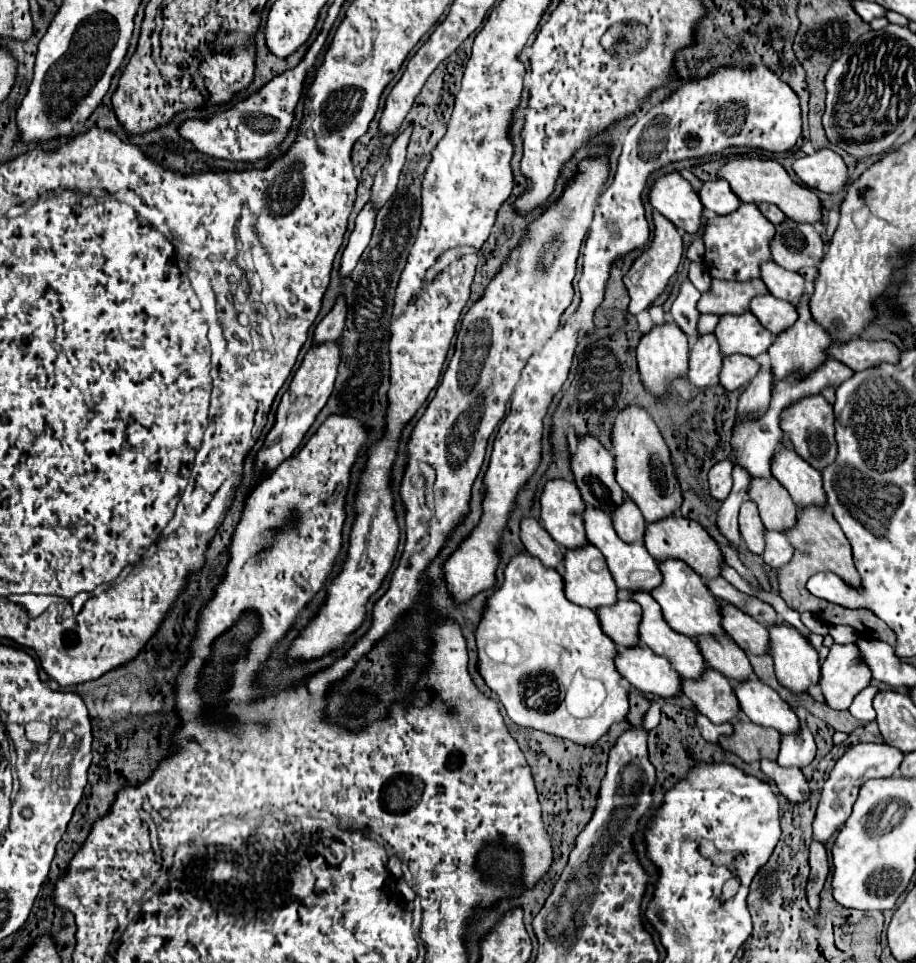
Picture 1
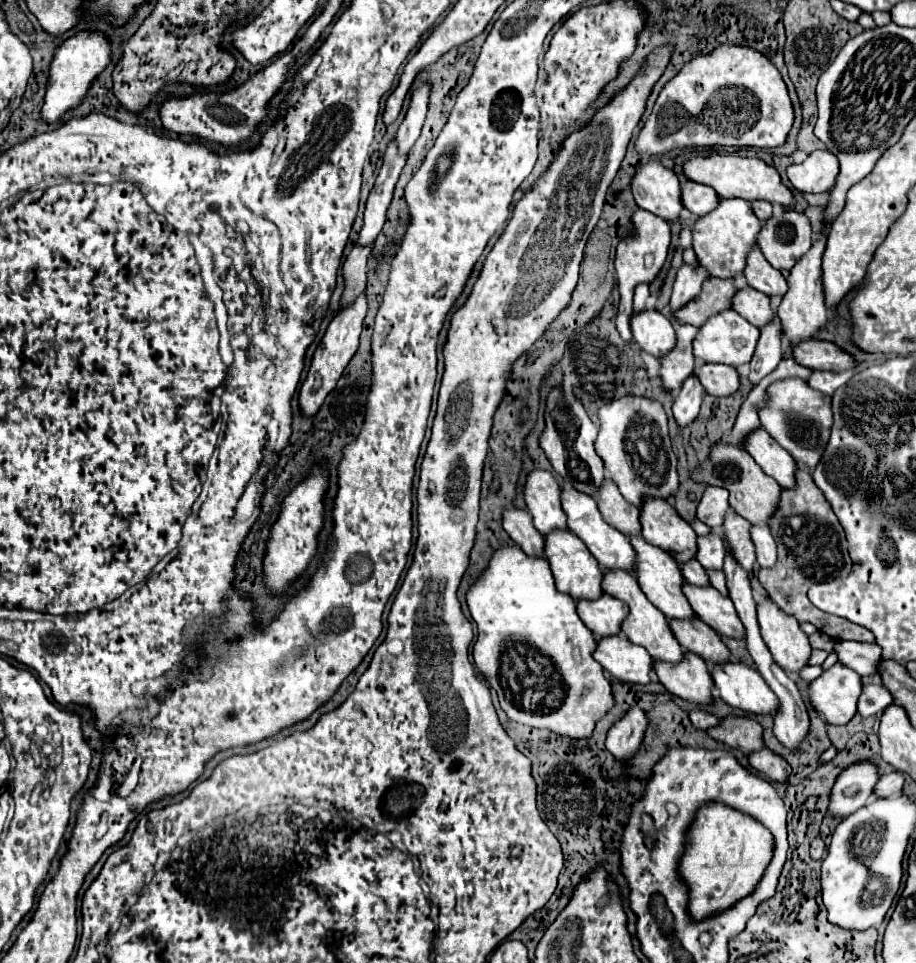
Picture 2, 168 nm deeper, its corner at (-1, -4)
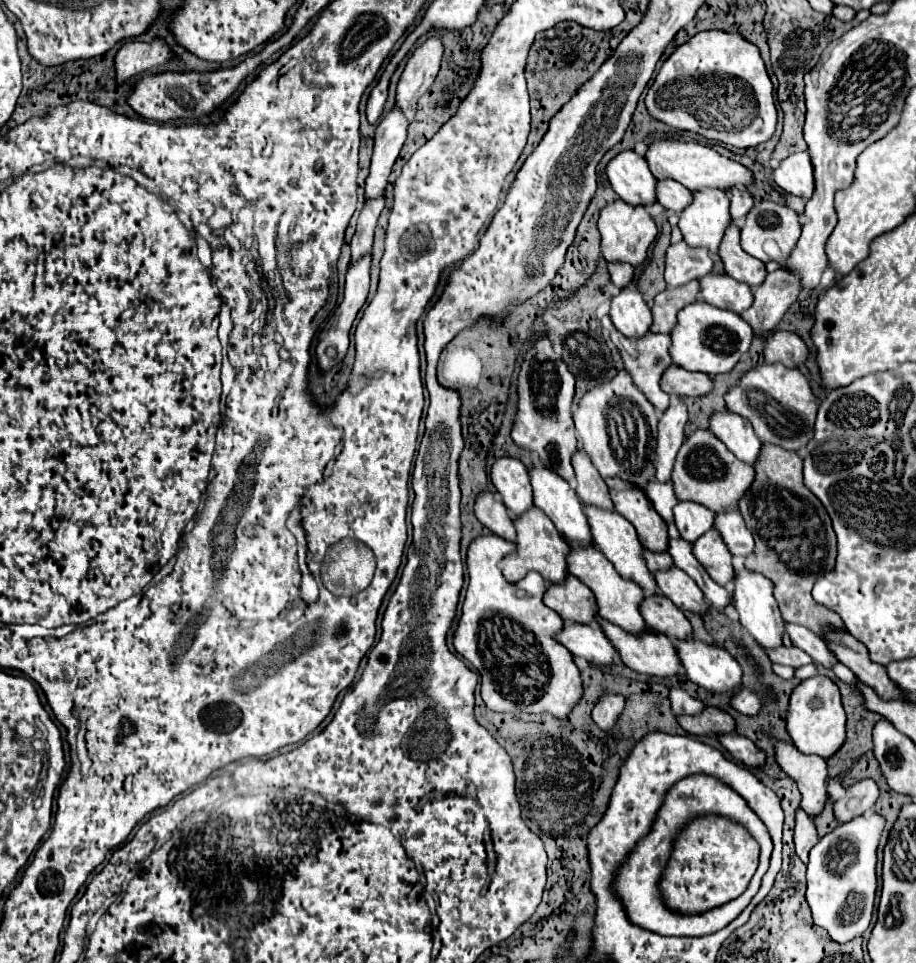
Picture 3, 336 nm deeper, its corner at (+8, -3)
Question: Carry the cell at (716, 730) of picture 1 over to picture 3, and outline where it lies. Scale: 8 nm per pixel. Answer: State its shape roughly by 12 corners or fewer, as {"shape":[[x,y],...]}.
{"shape":[[671,688],[675,716],[701,714],[705,704],[681,688]]}

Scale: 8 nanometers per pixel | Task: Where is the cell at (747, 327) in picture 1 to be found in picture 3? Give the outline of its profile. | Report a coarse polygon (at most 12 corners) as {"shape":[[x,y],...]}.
{"shape":[[707,302],[679,312],[673,364],[729,372],[751,346],[739,316]]}

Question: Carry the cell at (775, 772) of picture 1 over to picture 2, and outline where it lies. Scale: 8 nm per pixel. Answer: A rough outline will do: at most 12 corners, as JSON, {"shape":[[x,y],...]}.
{"shape":[[770,749],[748,755],[750,765],[772,781],[792,773],[784,757]]}

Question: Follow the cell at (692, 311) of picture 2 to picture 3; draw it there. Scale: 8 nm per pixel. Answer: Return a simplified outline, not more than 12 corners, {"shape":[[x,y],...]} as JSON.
{"shape":[[699,280],[655,298],[651,332],[671,332],[683,306],[699,300]]}

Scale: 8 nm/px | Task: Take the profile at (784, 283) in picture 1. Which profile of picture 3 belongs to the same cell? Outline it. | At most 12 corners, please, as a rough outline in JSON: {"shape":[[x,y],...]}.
{"shape":[[739,228],[725,230],[719,256],[731,278],[761,286],[765,264],[739,244]]}

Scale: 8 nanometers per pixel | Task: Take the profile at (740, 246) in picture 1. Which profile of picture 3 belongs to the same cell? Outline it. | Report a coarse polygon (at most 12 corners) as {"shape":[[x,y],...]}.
{"shape":[[705,188],[679,218],[691,248],[717,256],[731,220],[727,194]]}

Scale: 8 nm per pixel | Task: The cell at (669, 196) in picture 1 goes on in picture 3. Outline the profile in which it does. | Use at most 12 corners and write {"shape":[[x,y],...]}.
{"shape":[[621,152],[607,178],[631,206],[655,204],[657,180],[647,160]]}

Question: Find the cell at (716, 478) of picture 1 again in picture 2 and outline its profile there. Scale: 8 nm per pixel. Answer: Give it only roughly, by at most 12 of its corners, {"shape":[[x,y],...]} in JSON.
{"shape":[[706,487],[696,517],[720,527],[728,511],[728,491]]}

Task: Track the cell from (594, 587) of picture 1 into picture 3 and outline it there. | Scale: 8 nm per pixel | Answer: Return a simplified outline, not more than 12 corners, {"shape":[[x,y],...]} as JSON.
{"shape":[[539,510],[513,518],[517,550],[501,560],[509,582],[539,572],[567,580],[571,546]]}

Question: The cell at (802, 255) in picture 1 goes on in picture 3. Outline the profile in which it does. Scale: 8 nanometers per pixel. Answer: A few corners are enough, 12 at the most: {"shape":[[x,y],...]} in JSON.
{"shape":[[755,204],[741,248],[785,264],[799,240],[797,212]]}

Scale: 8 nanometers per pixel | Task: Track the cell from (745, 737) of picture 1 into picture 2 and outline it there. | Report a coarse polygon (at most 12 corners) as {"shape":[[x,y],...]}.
{"shape":[[728,715],[708,735],[744,755],[764,747],[762,727]]}

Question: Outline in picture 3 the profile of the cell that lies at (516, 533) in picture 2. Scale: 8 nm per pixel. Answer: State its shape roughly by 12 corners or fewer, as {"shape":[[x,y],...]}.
{"shape":[[481,492],[475,516],[493,534],[515,542],[509,510]]}

